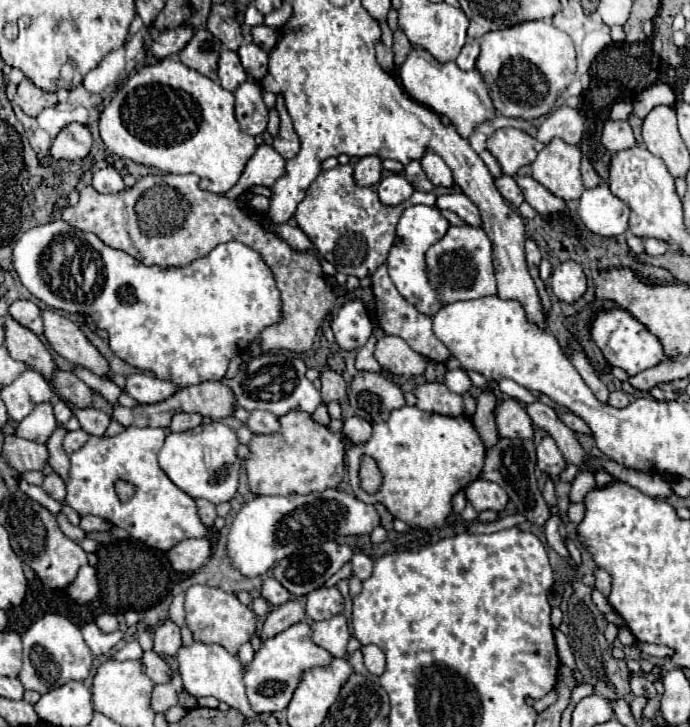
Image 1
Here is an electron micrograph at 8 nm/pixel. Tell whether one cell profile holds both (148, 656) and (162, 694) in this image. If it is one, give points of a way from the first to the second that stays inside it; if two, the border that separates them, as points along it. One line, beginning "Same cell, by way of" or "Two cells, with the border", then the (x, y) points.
Two cells, with the border (154, 684), (165, 684), (173, 676), (172, 670), (170, 670), (168, 663), (166, 663), (166, 661), (164, 661), (163, 658)

